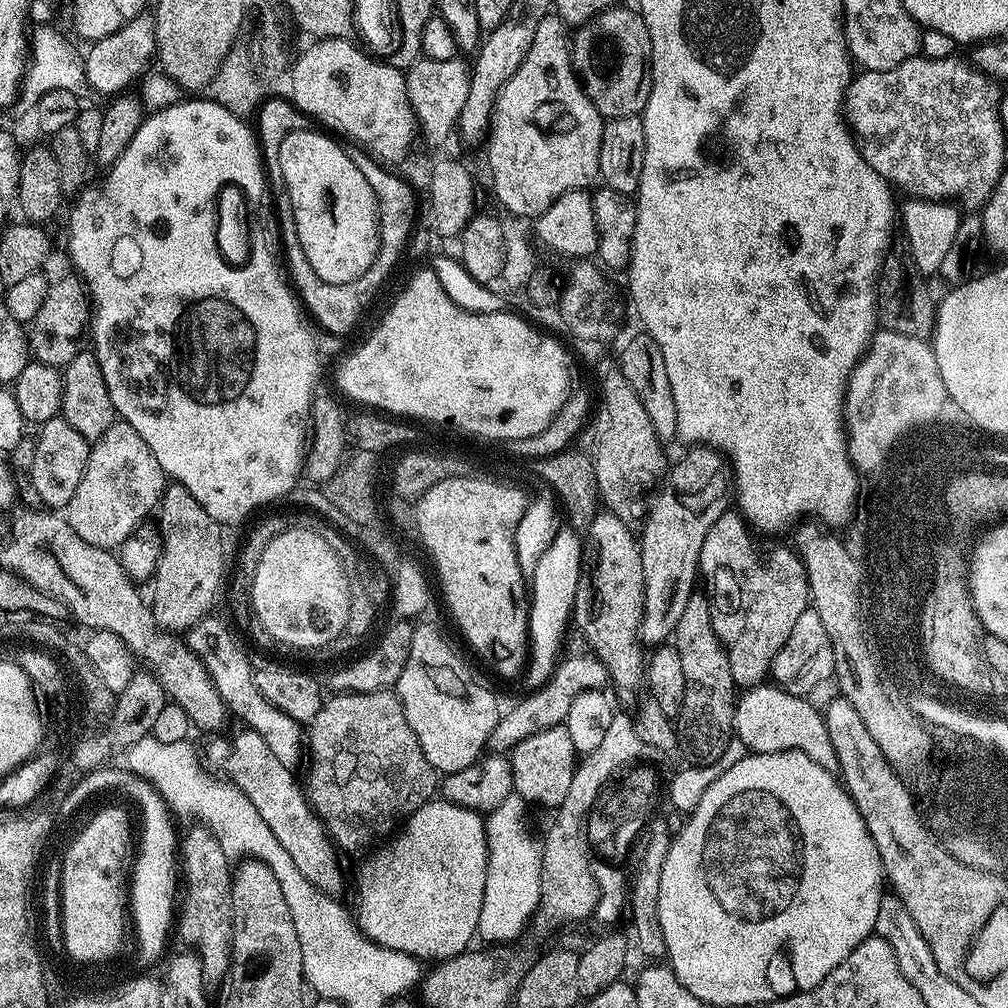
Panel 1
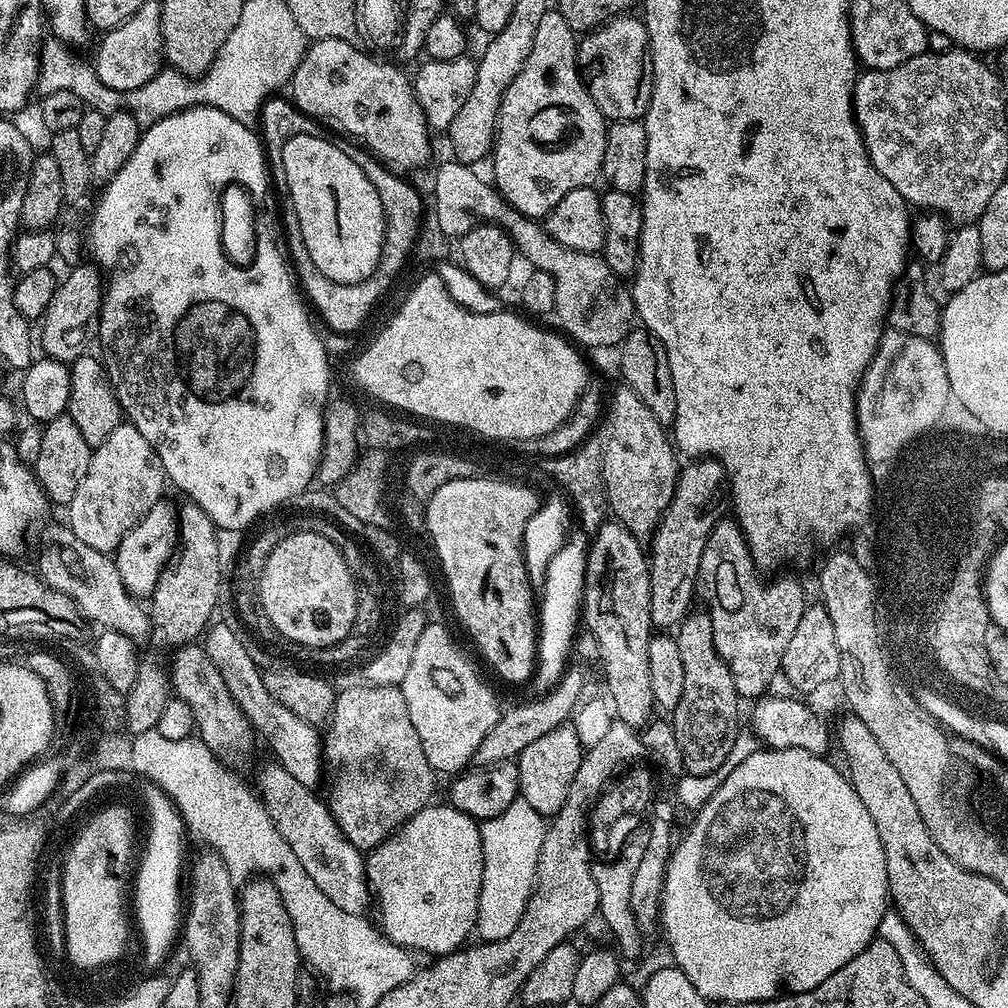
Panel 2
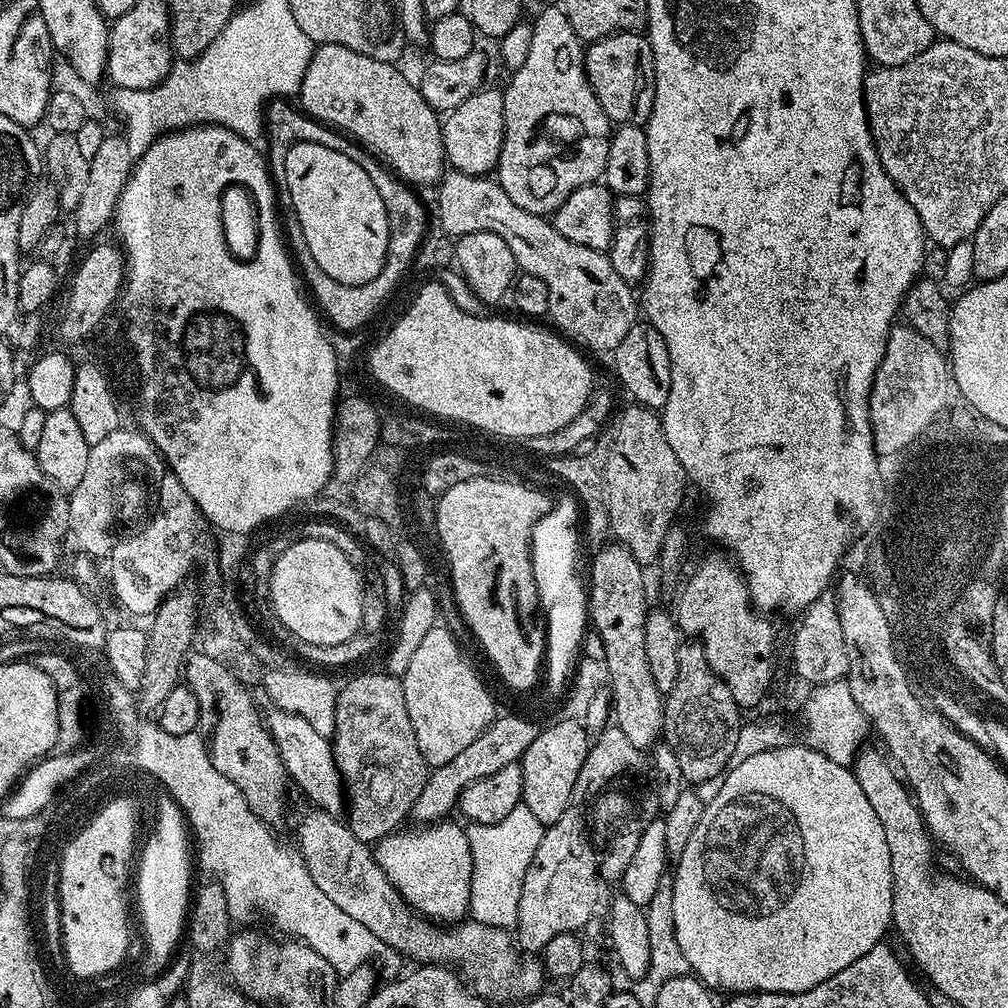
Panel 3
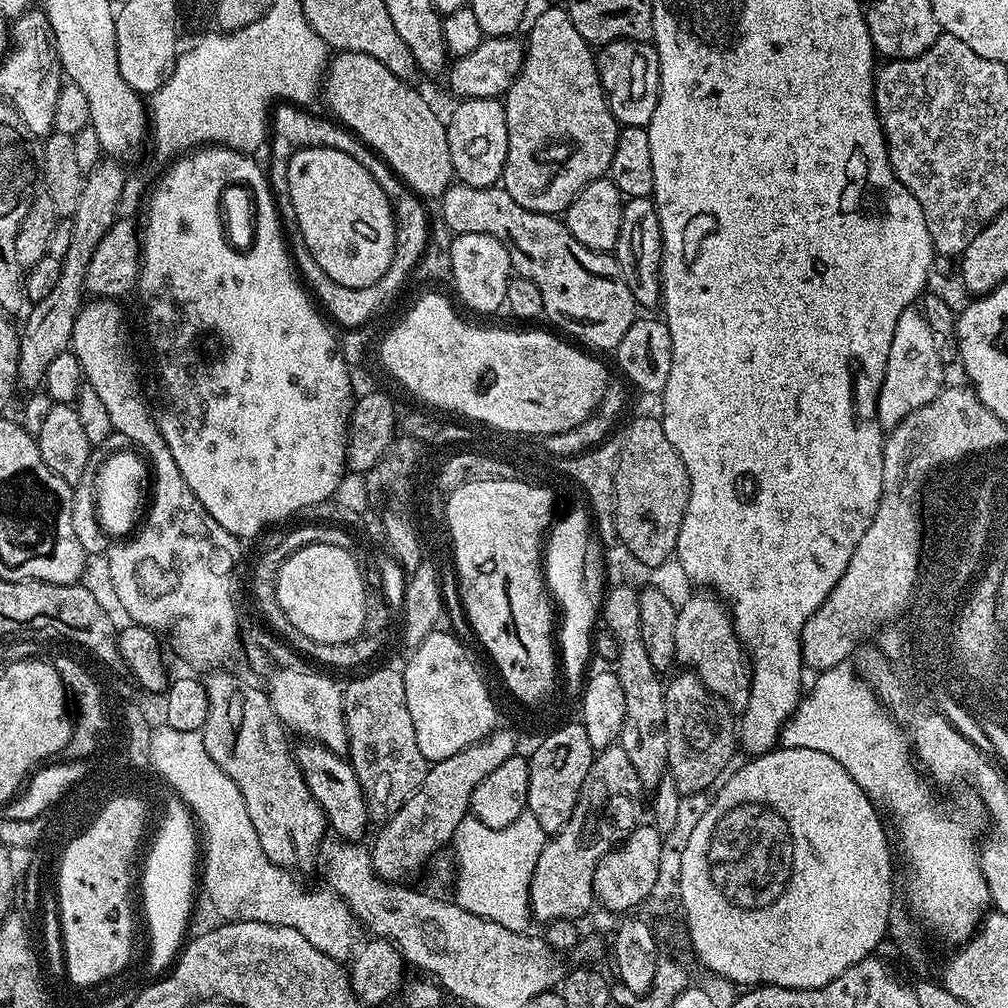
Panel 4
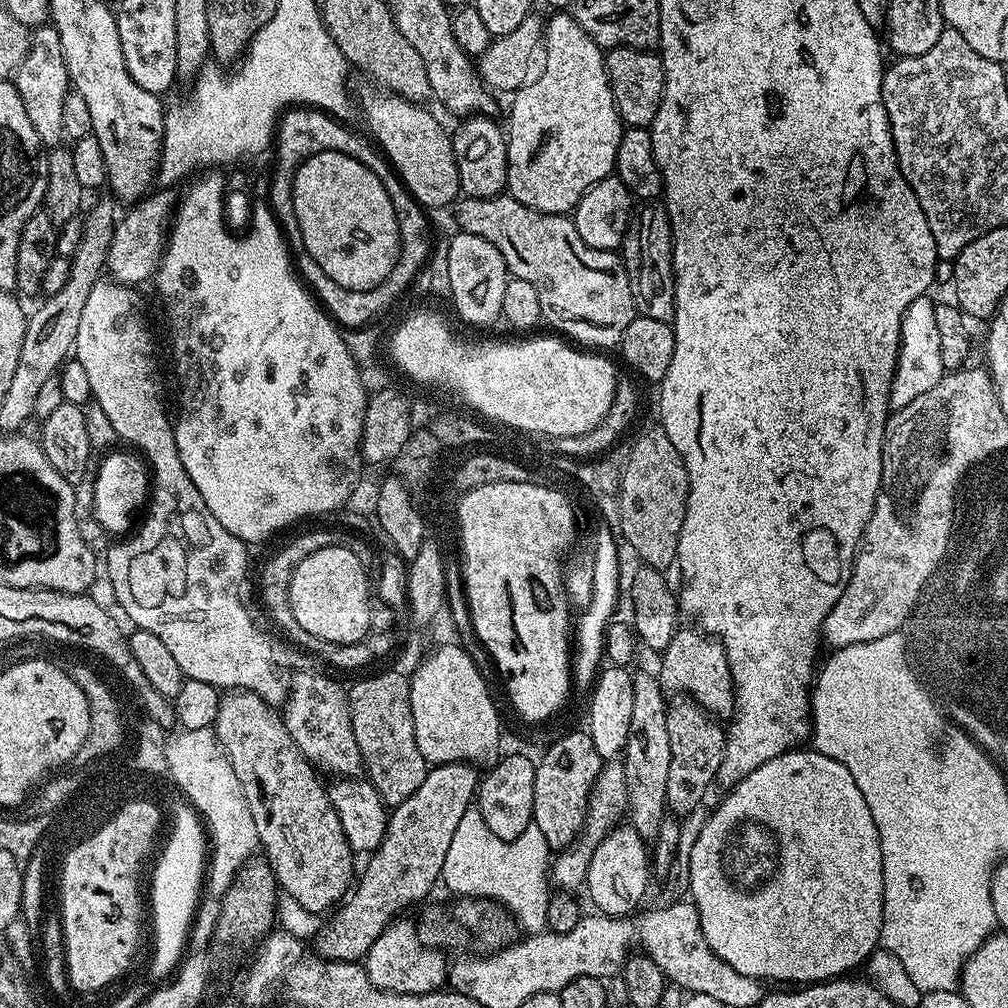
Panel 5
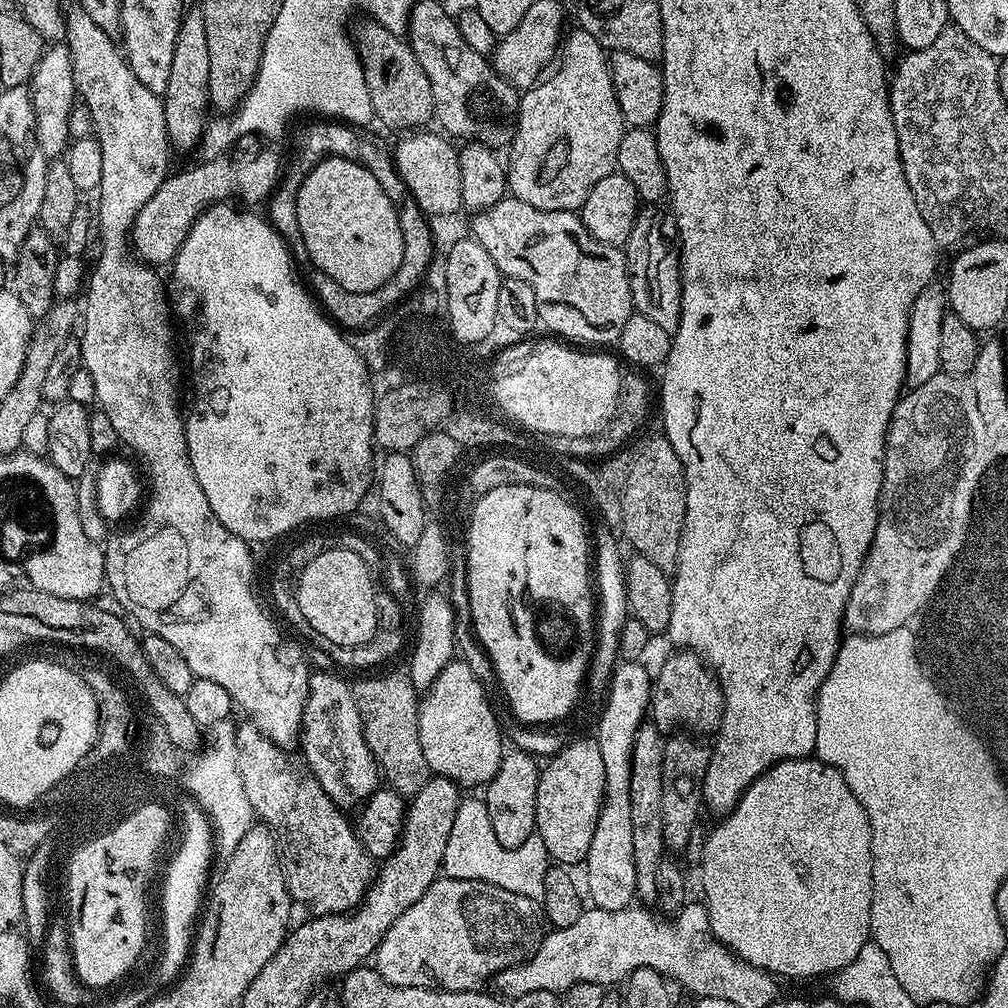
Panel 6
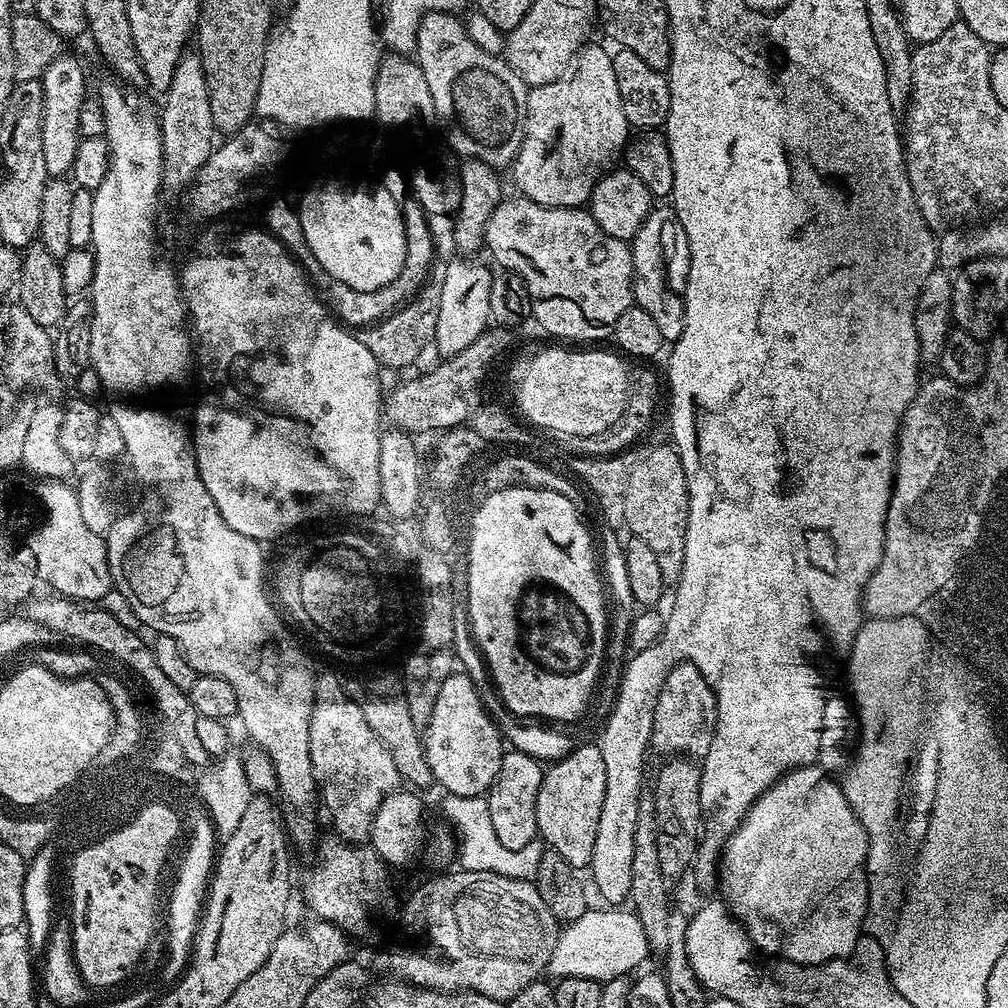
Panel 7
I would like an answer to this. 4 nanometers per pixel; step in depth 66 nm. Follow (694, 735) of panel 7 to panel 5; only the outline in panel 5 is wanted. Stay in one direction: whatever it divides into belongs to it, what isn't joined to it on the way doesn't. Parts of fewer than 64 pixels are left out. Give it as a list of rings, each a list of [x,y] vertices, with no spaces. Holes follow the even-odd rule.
[[[696,626],[677,627],[674,638],[670,638],[670,646],[666,646],[659,660],[661,668],[658,679],[665,693],[687,694],[697,704],[720,718],[731,717],[735,713],[736,687],[732,685],[730,662],[726,658],[726,650],[715,636],[708,635]]]

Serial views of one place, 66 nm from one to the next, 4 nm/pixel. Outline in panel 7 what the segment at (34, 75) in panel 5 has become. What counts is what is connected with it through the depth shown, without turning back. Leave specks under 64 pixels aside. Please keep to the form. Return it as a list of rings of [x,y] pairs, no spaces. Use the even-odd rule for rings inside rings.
[[[61,54],[44,71],[44,113],[42,114],[42,154],[46,157],[46,170],[49,177],[64,178],[74,166],[74,154],[78,154],[81,142],[78,131],[78,118],[82,111],[82,102],[89,99],[88,76],[76,56]]]

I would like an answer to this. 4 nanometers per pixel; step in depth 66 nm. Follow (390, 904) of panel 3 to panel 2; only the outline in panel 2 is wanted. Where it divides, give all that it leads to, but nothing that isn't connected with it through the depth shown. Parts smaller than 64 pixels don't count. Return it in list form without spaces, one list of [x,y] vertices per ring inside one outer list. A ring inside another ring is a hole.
[[[269,762],[257,774],[256,784],[260,803],[270,814],[278,834],[290,842],[290,850],[294,850],[298,862],[302,862],[302,870],[310,874],[318,890],[322,890],[322,894],[326,894],[326,898],[330,898],[338,910],[361,915],[365,911],[363,908],[370,904],[368,878],[364,874],[366,856],[340,833],[340,827],[334,822],[327,803],[321,797],[319,800],[313,789],[302,786],[302,782],[297,782],[284,767],[275,762]]]

